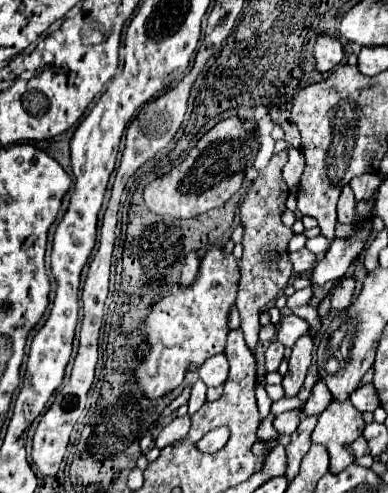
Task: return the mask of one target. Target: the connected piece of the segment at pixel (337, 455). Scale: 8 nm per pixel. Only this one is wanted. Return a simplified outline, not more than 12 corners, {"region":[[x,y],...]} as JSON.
{"region":[[333,398],[311,440],[327,446],[331,472],[355,460],[351,442],[365,422],[351,404]]}

